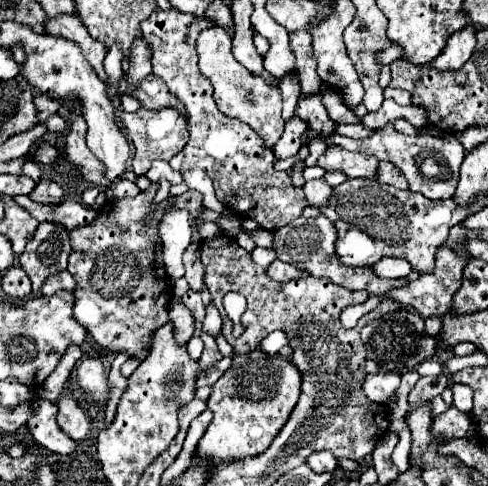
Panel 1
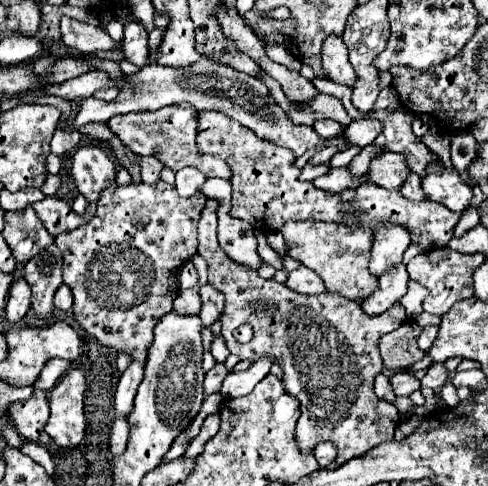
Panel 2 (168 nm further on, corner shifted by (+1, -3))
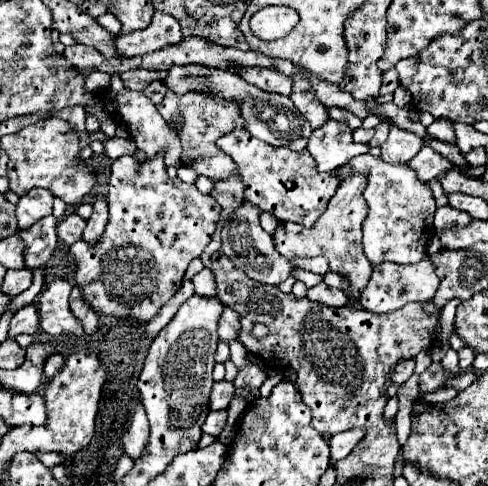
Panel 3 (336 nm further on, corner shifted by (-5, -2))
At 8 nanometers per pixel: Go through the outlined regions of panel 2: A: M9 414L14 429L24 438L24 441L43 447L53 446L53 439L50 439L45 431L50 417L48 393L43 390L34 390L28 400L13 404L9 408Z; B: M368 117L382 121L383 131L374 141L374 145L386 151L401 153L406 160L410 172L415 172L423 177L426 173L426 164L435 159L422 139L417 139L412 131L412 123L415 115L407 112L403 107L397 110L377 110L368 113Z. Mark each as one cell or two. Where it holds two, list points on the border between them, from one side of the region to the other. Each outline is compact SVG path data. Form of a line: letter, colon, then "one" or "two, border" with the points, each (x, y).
A: one
B: one

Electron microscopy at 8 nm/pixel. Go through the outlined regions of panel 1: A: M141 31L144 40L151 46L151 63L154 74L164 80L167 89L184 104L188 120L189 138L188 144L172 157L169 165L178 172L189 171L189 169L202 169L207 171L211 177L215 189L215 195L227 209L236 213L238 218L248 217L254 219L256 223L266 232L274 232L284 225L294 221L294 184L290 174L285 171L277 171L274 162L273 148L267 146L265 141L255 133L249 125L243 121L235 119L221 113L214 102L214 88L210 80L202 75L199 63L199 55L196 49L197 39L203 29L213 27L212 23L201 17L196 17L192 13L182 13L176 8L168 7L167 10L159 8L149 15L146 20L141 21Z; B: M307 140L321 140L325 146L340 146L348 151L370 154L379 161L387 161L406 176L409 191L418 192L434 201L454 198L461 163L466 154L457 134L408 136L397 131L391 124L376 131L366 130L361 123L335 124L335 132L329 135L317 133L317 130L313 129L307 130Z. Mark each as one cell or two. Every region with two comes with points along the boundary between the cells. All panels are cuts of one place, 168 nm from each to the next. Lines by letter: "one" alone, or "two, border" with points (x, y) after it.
A: one
B: two, border (373, 131), (365, 138), (356, 139), (335, 132)

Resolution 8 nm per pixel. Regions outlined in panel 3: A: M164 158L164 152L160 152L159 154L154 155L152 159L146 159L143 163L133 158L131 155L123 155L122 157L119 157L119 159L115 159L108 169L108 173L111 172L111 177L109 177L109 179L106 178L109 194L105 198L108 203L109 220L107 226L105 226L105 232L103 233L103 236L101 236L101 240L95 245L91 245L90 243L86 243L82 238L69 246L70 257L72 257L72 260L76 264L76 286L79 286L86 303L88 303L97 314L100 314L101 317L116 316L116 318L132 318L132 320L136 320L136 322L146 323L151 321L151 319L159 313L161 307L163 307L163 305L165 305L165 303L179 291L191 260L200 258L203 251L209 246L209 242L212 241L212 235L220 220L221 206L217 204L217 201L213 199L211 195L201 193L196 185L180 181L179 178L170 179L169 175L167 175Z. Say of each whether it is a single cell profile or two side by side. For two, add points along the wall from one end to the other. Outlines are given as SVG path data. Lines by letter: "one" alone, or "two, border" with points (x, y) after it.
A: one

